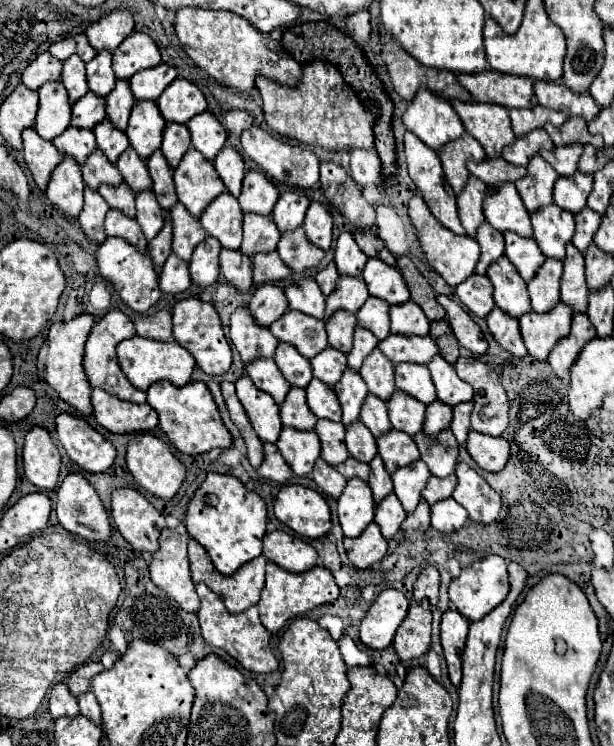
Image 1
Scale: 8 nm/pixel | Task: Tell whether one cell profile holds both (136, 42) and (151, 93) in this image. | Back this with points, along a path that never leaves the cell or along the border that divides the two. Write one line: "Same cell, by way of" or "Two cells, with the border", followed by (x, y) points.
Two cells, with the border (129, 80), (138, 71), (157, 67), (163, 62)

